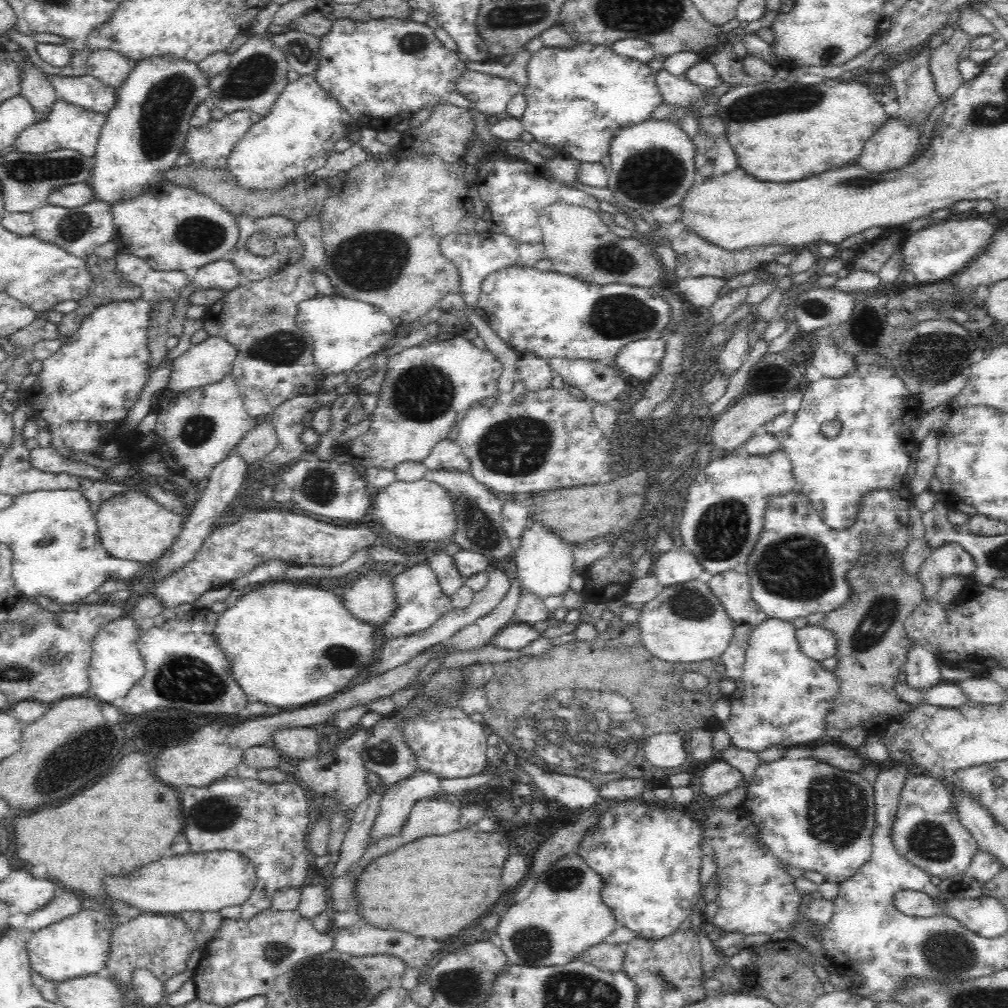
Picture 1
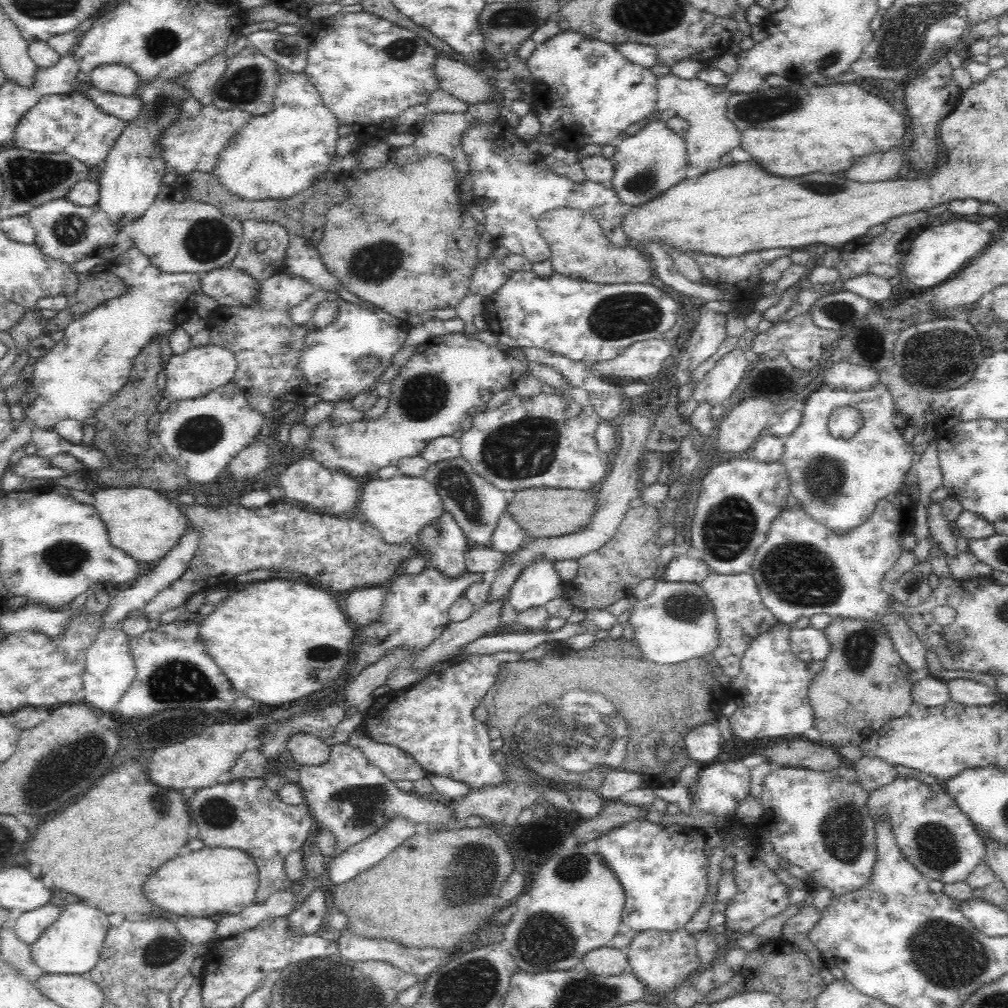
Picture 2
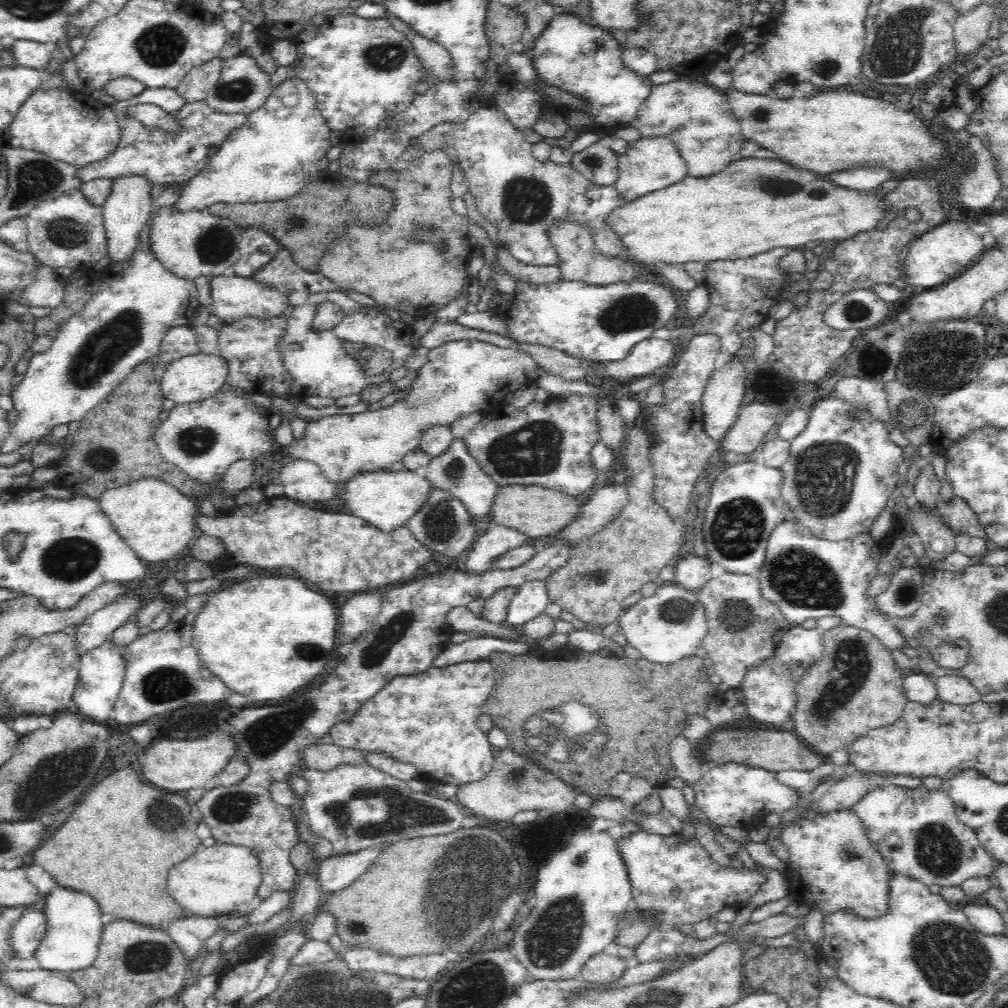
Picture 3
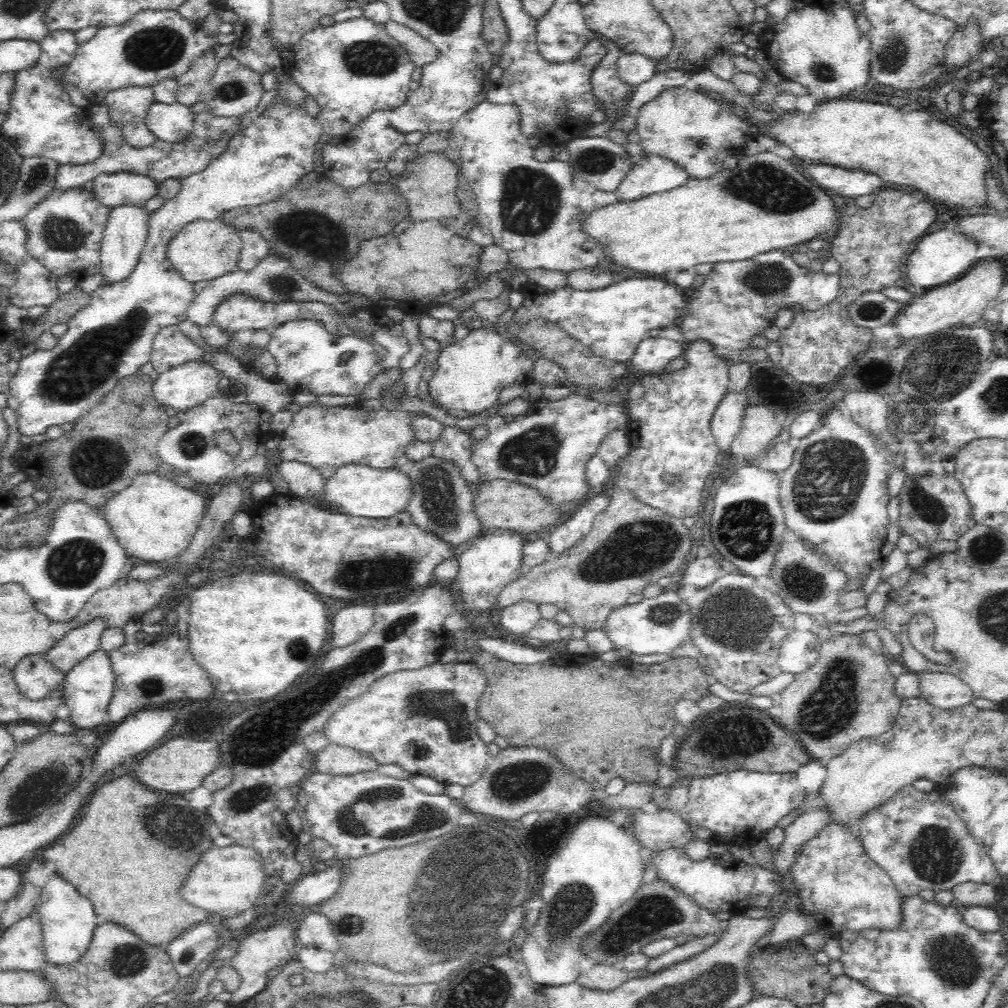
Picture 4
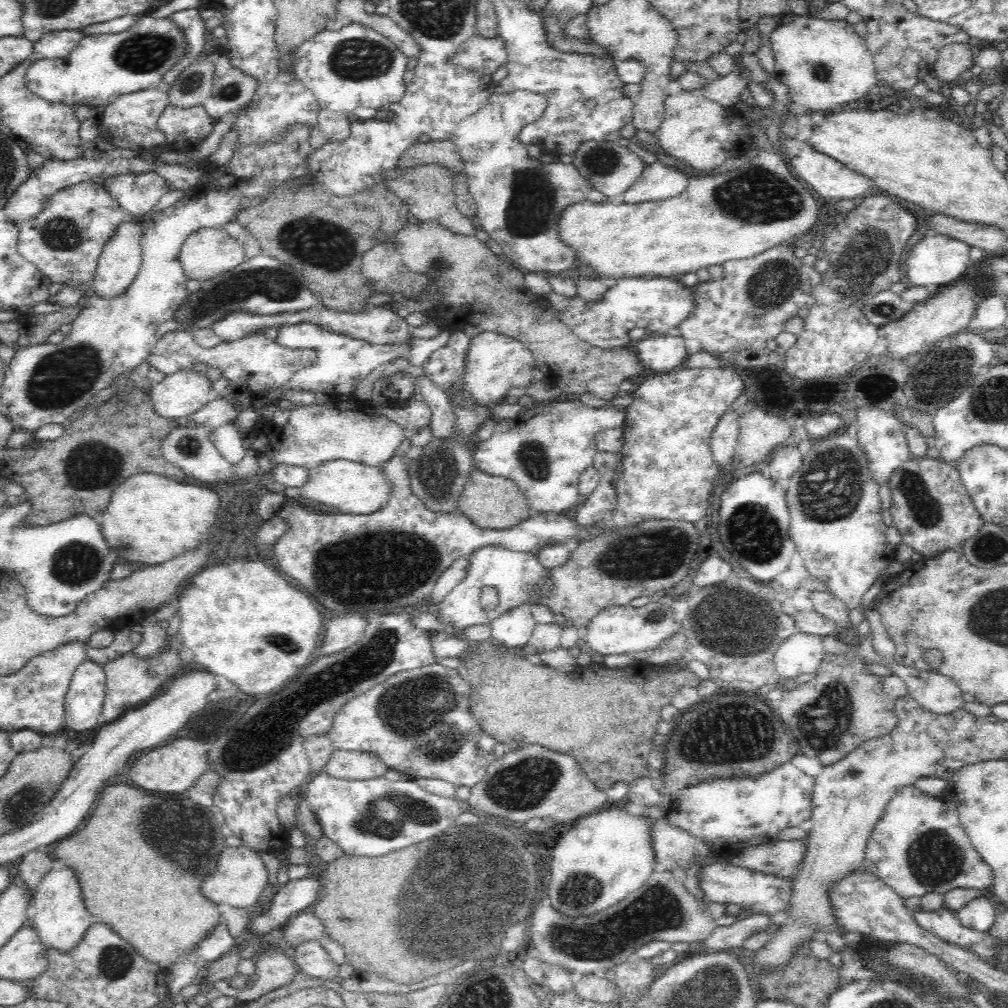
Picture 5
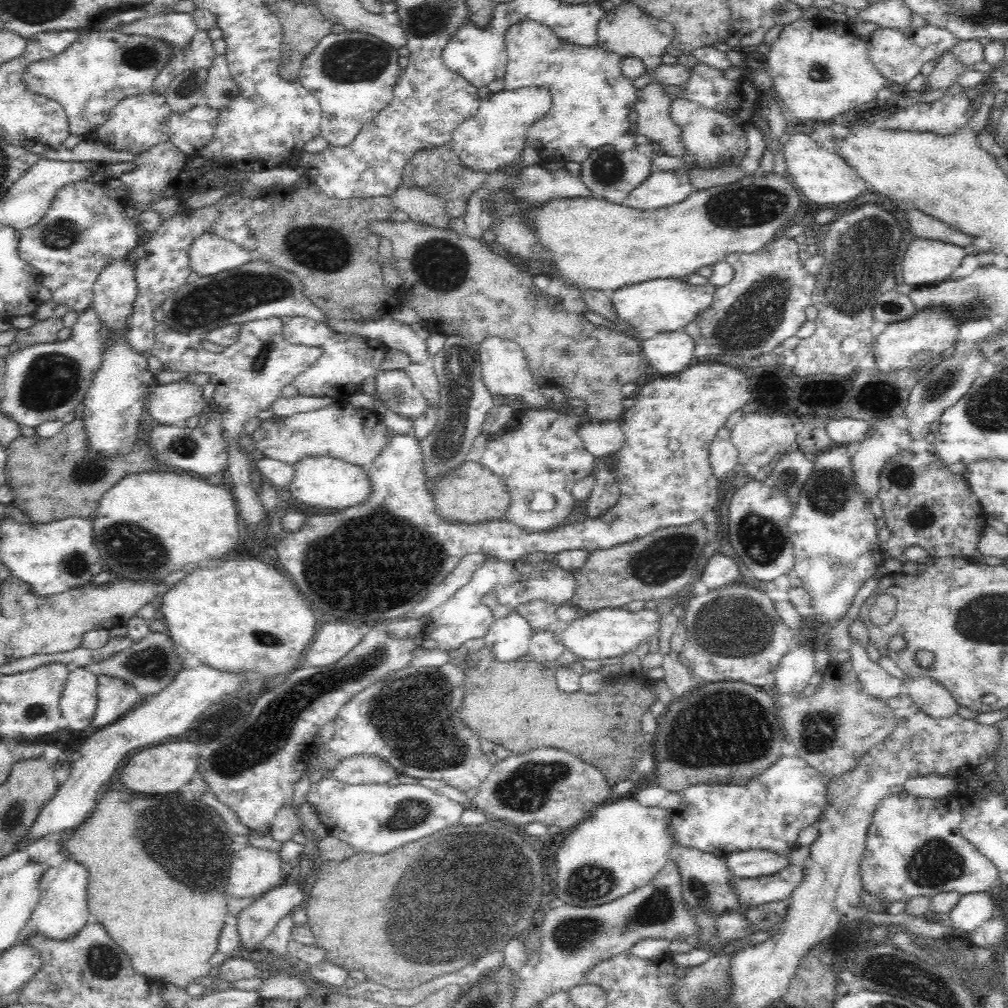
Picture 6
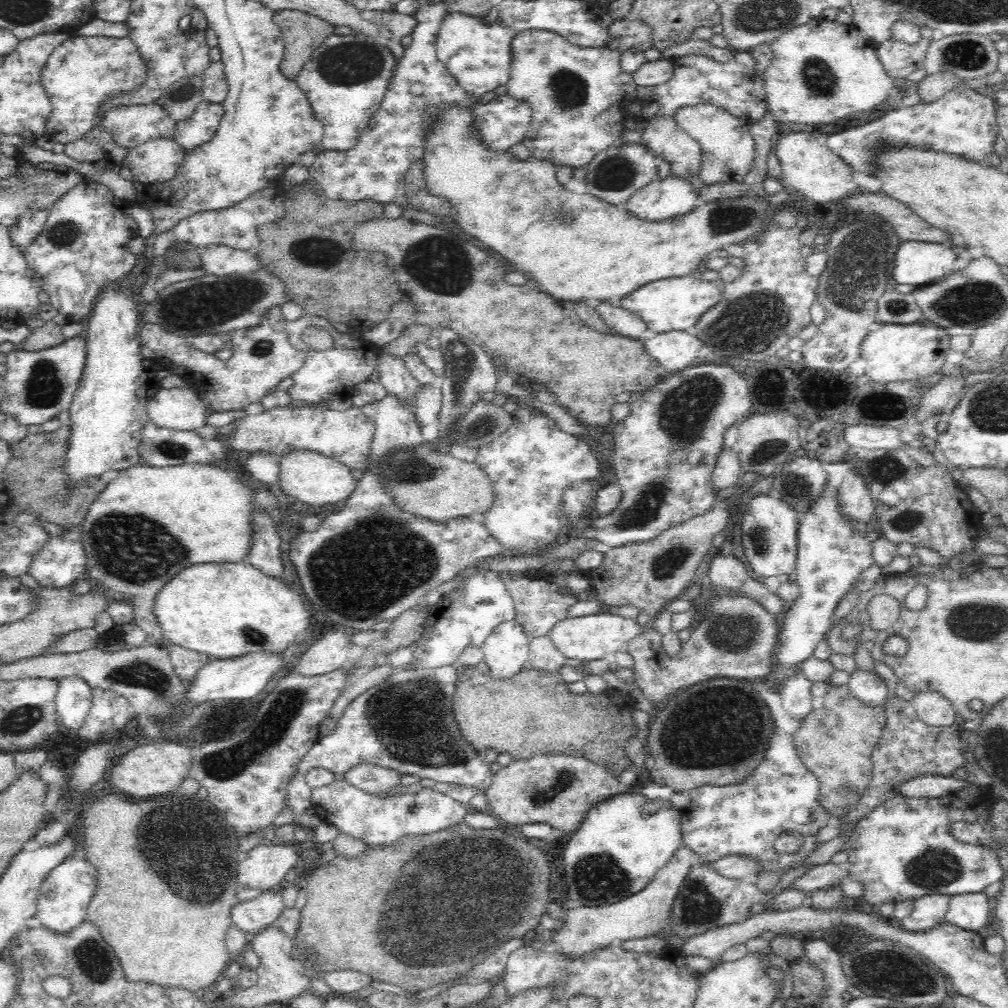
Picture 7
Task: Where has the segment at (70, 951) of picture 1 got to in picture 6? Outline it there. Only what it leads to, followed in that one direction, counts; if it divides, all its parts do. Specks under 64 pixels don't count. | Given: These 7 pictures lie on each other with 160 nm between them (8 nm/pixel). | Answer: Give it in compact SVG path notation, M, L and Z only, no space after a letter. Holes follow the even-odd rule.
M68 858L57 866L51 866L46 870L40 882L40 895L38 906L34 910L31 919L36 922L37 932L43 934L46 939L67 940L78 934L86 926L89 913L88 900L88 869L78 864L74 858Z

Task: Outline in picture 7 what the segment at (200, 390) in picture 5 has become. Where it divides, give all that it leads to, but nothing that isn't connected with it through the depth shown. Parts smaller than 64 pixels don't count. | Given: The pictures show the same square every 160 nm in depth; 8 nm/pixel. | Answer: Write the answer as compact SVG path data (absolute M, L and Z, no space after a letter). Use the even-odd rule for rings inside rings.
M175 384L171 389L160 389L147 406L147 416L155 426L174 431L196 431L207 426L208 408L195 390Z

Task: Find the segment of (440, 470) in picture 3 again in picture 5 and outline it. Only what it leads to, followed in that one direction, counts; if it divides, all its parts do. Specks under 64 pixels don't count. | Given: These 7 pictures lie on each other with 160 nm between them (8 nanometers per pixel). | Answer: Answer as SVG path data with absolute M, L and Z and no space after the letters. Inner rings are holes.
M410 365L406 372L414 377L424 403L431 411L432 435L435 438L455 438L455 417L449 398L441 388L438 388L424 372L422 366Z

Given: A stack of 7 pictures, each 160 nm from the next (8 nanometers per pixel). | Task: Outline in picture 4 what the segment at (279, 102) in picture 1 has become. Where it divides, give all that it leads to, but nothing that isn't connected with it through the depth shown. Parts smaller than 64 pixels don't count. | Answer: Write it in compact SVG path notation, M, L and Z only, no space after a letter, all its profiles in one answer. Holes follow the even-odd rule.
M286 101L281 103L276 103L271 107L267 105L266 110L259 116L254 118L251 124L247 127L239 130L227 144L226 152L223 152L218 158L215 158L210 164L202 171L196 174L191 174L186 178L181 180L181 189L180 192L172 198L171 200L166 200L164 205L161 208L158 208L149 215L148 220L148 232L147 232L147 241L145 242L144 250L142 250L138 264L134 269L134 272L130 274L125 281L109 284L102 283L90 297L90 304L88 306L82 307L82 310L79 310L68 322L67 333L58 338L56 346L48 350L42 350L37 348L36 351L27 356L22 356L19 360L18 369L16 372L11 375L10 382L8 384L8 390L6 390L6 395L8 396L8 405L7 407L12 409L18 417L17 427L20 430L20 434L26 436L45 434L46 430L50 426L62 426L66 423L75 423L83 415L86 415L96 404L102 402L106 394L109 394L110 391L126 377L131 377L133 374L138 372L138 368L142 364L146 364L150 360L151 348L153 345L153 340L156 338L156 335L164 328L165 326L177 325L182 320L187 319L187 310L192 304L192 301L195 299L194 290L192 289L192 283L182 278L182 275L171 265L170 259L167 255L167 248L170 244L170 241L174 238L174 235L177 235L182 228L191 224L191 222L196 221L206 221L206 222L216 222L218 220L222 221L224 214L229 213L231 210L240 209L242 207L252 207L260 206L260 204L267 204L275 201L278 198L281 198L281 194L284 194L286 190L290 190L298 180L301 180L301 177L308 174L310 171L315 170L312 167L314 164L314 151L317 147L317 143L320 142L320 136L322 136L322 127L317 121L317 117L312 117L304 109L296 109L292 105L286 105Z

